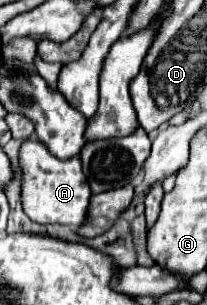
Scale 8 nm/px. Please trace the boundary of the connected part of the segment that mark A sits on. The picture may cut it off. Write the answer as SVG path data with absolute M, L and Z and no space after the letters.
M24 140L18 154L22 172L22 208L32 222L38 224L68 224L82 226L86 222L86 206L90 202L90 186L82 172L80 156L60 160L40 142Z

